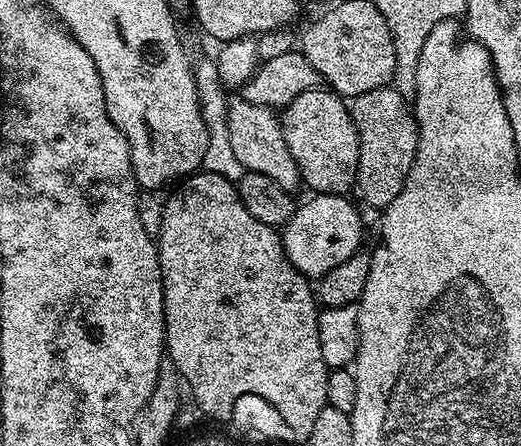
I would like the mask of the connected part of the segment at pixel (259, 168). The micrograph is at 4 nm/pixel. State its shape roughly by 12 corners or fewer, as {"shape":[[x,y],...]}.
{"shape":[[244,98],[228,109],[243,169],[291,193],[302,174],[275,108]]}

